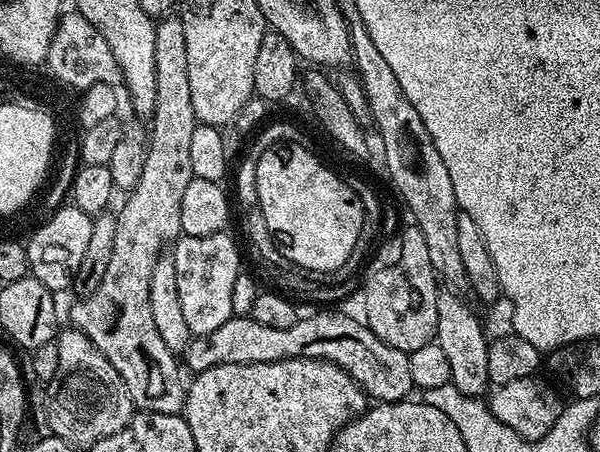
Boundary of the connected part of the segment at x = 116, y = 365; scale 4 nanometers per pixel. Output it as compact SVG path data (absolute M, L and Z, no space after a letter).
M163 17L155 24L155 40L153 41L153 61L155 62L155 72L157 73L157 101L153 113L149 116L151 123L151 139L146 140L147 156L145 157L145 165L141 169L141 177L137 181L135 187L130 188L127 200L123 203L123 208L117 211L115 220L117 221L117 237L113 237L113 258L109 261L109 270L105 273L101 285L97 285L97 293L80 298L79 303L75 303L71 307L70 326L76 327L81 333L85 333L85 337L89 337L89 341L93 341L93 345L99 350L103 356L113 365L113 369L117 369L117 373L121 377L121 381L125 381L125 389L129 389L129 397L131 402L135 404L140 411L152 411L153 413L169 413L177 415L182 412L183 404L187 401L187 392L185 390L185 379L179 376L179 367L181 371L181 363L177 358L176 352L169 349L169 345L165 345L165 341L161 341L161 333L157 333L157 325L153 321L153 309L149 309L149 281L153 281L153 265L157 265L160 255L164 254L165 247L163 242L174 241L181 234L181 196L185 193L185 189L189 185L189 181L195 178L193 173L193 164L189 162L189 149L193 146L193 129L197 126L197 120L193 113L193 103L189 101L189 73L187 72L187 62L185 61L185 25L182 18L179 17Z

